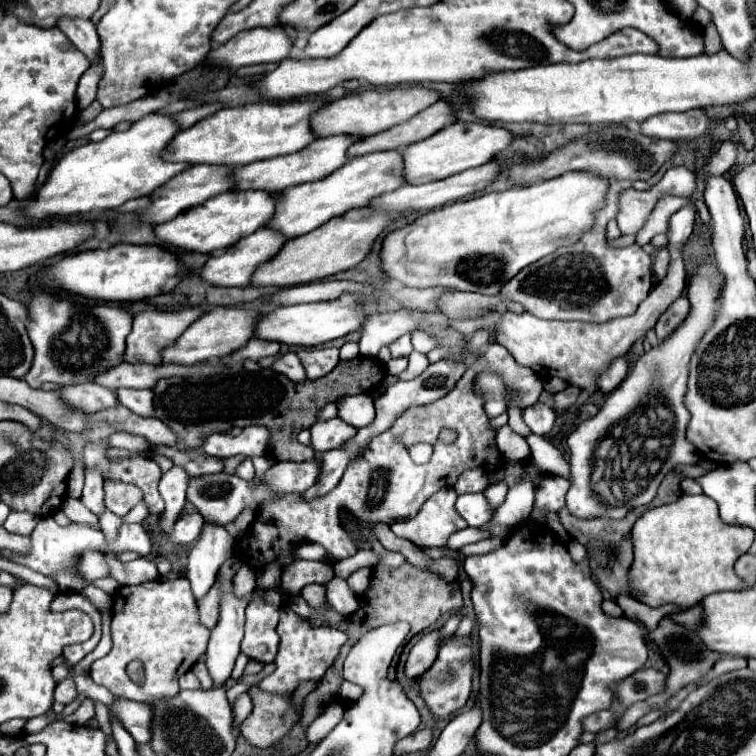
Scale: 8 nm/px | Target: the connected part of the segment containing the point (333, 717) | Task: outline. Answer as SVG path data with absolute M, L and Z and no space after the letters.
M341 703L329 705L329 707L309 725L309 729L307 729L307 741L309 741L309 745L321 741L341 719L343 719L343 705L341 705Z

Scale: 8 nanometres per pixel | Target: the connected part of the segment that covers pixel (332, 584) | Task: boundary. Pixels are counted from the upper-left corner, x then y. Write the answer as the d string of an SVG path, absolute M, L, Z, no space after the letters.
M333 577L325 587L327 587L325 605L329 609L339 613L341 617L349 617L349 615L353 615L353 611L357 611L359 595L349 587L349 583L345 579Z

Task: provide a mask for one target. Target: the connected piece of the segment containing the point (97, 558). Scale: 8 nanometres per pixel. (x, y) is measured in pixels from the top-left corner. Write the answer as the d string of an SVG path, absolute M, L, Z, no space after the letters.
M85 551L80 557L77 570L87 581L109 575L107 565L105 565L105 557L99 551Z

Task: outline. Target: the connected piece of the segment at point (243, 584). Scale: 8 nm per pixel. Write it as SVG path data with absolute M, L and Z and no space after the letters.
M243 563L235 575L235 593L239 597L243 597L243 595L251 593L253 589L255 589L255 569L251 565Z

